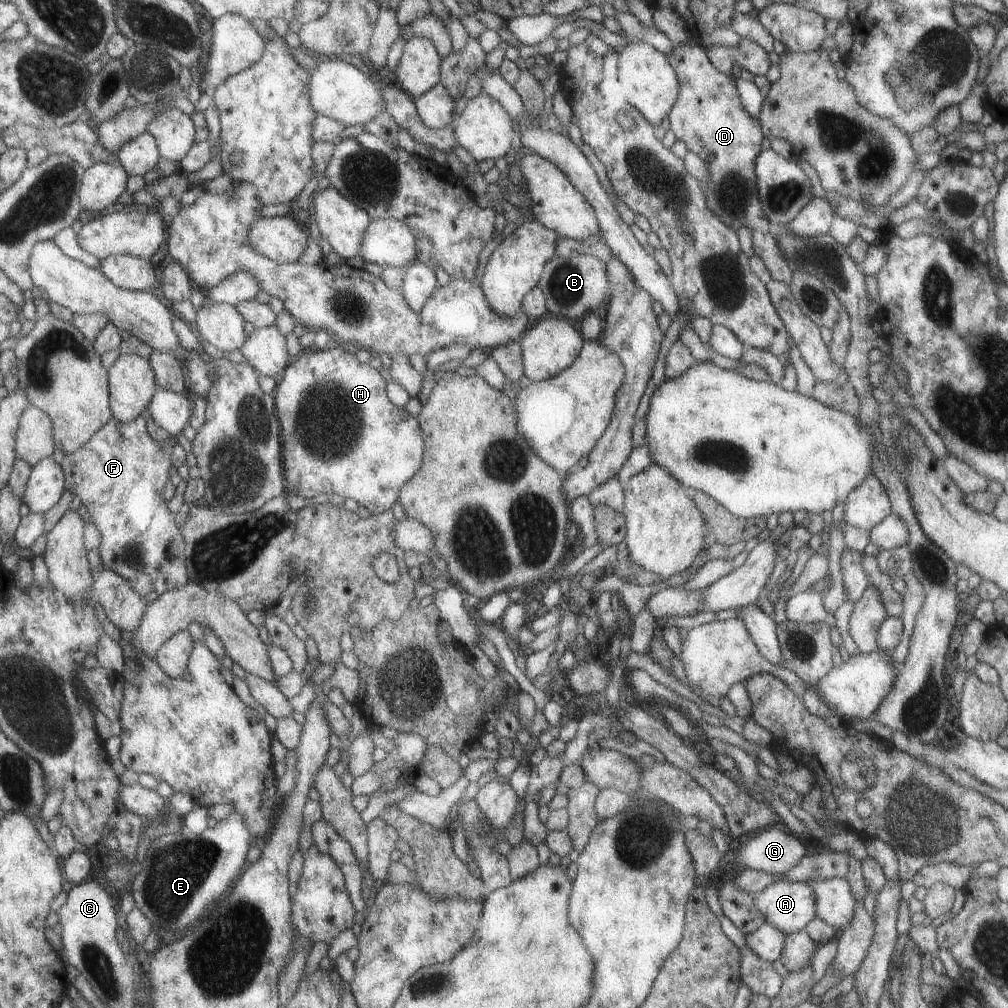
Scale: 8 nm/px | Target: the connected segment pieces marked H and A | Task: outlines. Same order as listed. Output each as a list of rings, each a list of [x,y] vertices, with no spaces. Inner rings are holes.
[[[331,342],[321,350],[302,350],[276,383],[273,393],[281,423],[285,480],[295,495],[310,499],[317,494],[338,494],[356,500],[371,515],[393,508],[401,488],[424,464],[425,441],[418,417],[387,398],[387,382],[379,370],[359,362],[351,346]]]
[[[775,880],[755,893],[753,908],[763,917],[763,922],[783,934],[801,930],[814,918],[813,890],[803,882]]]

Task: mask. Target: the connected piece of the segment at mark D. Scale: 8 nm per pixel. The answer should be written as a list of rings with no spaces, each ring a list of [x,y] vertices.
[[[686,42],[675,45],[666,54],[679,84],[675,104],[666,114],[669,129],[685,148],[703,157],[707,164],[709,180],[702,187],[705,206],[727,228],[737,230],[745,226],[751,232],[751,248],[769,270],[770,278],[788,285],[793,269],[785,262],[767,229],[768,220],[761,210],[755,190],[754,162],[761,152],[763,132],[758,118],[743,110],[734,78],[717,72],[709,63],[701,44]]]

